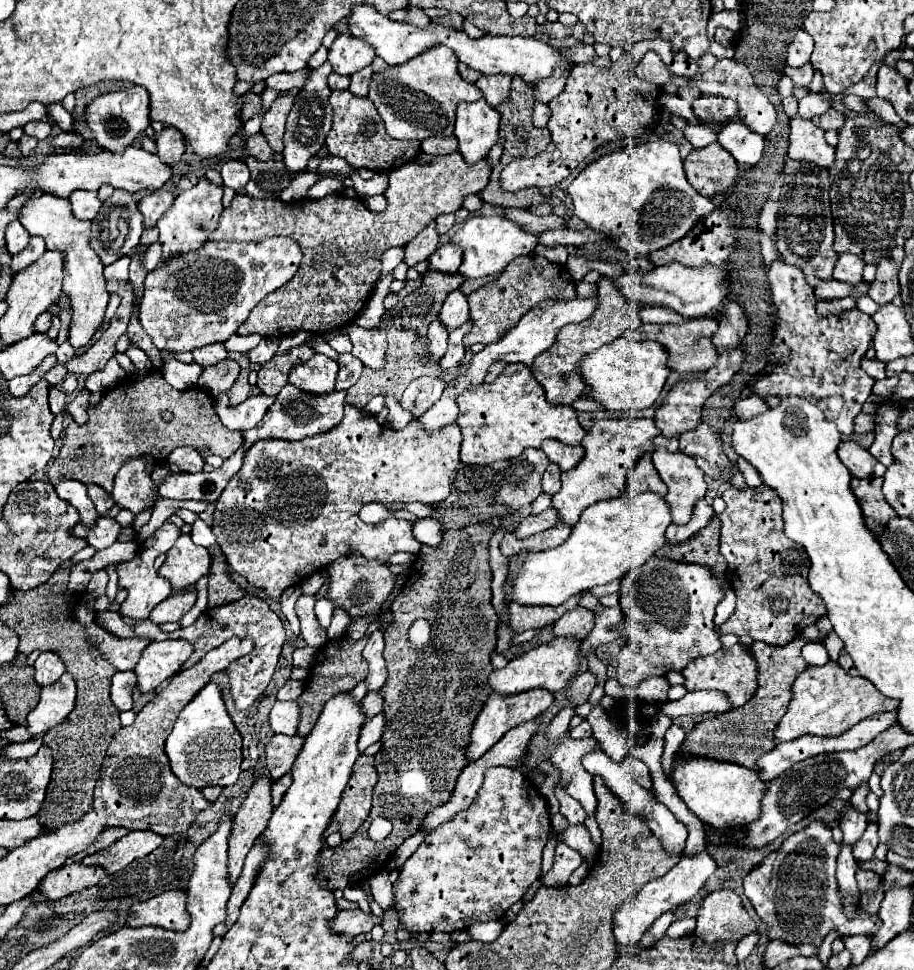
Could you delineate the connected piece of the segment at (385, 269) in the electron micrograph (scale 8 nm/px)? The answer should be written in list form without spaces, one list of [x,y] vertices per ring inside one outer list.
[[[390,248],[382,254],[382,276],[392,272],[404,258],[404,248]]]

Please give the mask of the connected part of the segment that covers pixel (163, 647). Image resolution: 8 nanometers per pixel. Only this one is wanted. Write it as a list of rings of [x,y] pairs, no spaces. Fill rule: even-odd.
[[[164,640],[152,642],[144,652],[134,672],[138,676],[138,688],[142,692],[152,692],[168,678],[172,678],[182,664],[190,658],[194,646],[184,640]]]

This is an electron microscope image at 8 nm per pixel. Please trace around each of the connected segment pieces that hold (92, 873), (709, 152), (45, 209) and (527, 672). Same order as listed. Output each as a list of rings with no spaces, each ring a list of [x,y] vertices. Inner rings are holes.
[[[84,864],[62,866],[62,868],[50,872],[40,882],[40,892],[46,900],[60,900],[60,898],[80,892],[84,888],[96,886],[108,874],[110,872],[106,872],[102,866],[84,866]]]
[[[714,142],[700,150],[692,150],[684,160],[684,172],[688,182],[702,196],[714,198],[734,184],[738,176],[738,164],[732,154]]]
[[[42,194],[40,198],[28,198],[18,214],[20,224],[28,230],[30,236],[42,236],[46,240],[48,250],[64,252],[66,270],[64,270],[64,286],[62,294],[70,300],[72,310],[72,326],[70,326],[70,344],[74,350],[84,348],[96,330],[102,326],[104,312],[108,306],[108,290],[106,280],[102,276],[104,264],[98,254],[90,248],[90,222],[78,220],[72,214],[70,202],[66,198],[56,198],[52,194]]]
[[[562,636],[562,638],[554,638],[550,644],[542,644],[530,652],[526,652],[524,656],[510,660],[506,668],[502,670],[494,670],[490,674],[490,688],[498,694],[518,694],[524,690],[532,690],[532,688],[546,688],[550,692],[558,692],[562,688],[566,688],[570,684],[570,680],[574,678],[574,674],[578,672],[578,638],[574,636]]]

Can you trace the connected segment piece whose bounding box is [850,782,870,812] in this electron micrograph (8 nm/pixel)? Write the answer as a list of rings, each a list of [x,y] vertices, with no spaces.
[[[864,782],[864,786],[860,786],[860,790],[854,792],[854,796],[852,796],[852,800],[850,800],[852,806],[858,808],[858,810],[862,810],[862,812],[868,812],[868,808],[866,808],[866,796],[868,796],[868,792],[870,792],[868,782]]]

